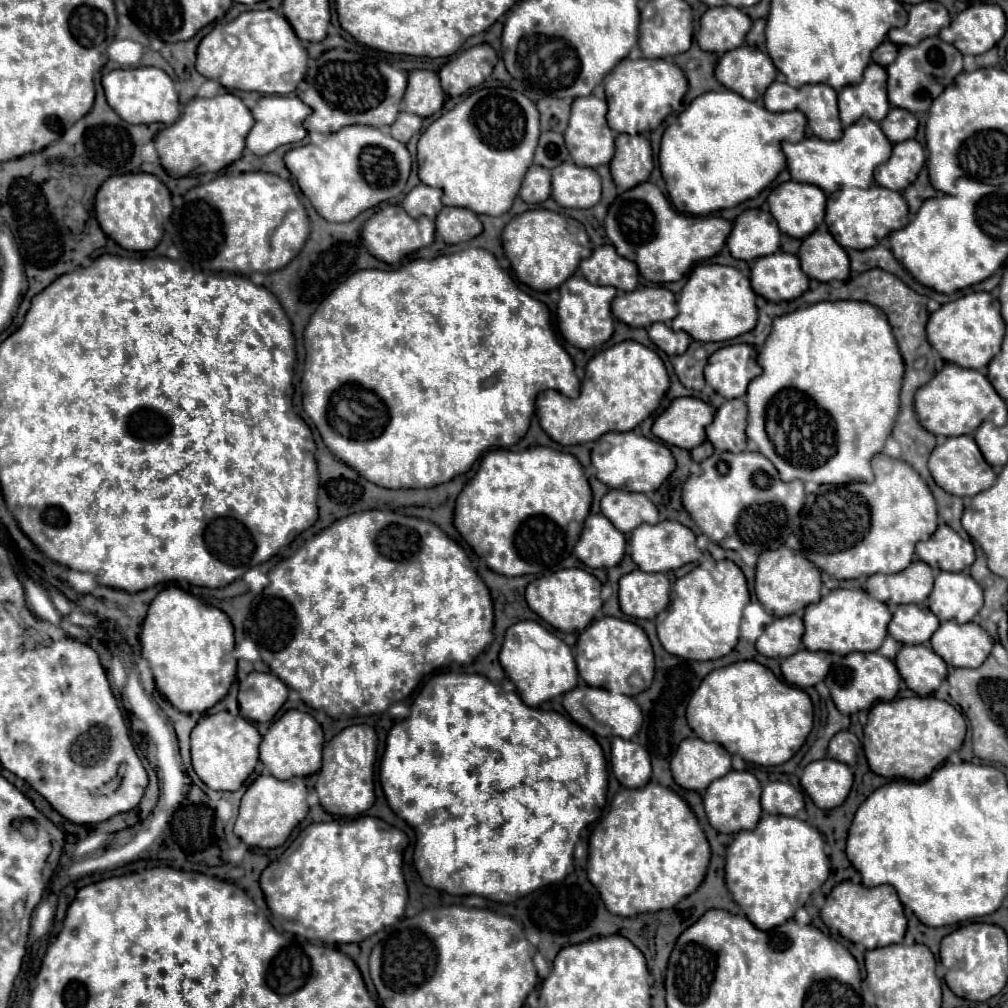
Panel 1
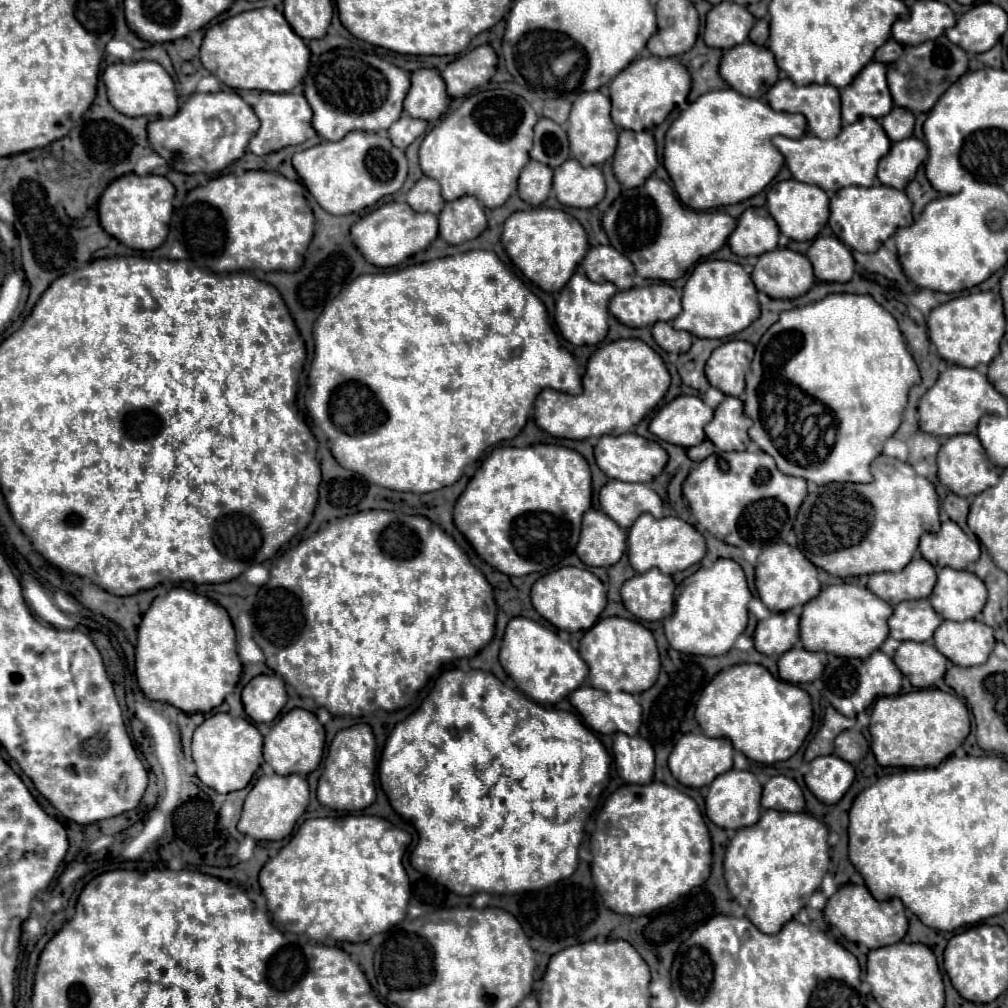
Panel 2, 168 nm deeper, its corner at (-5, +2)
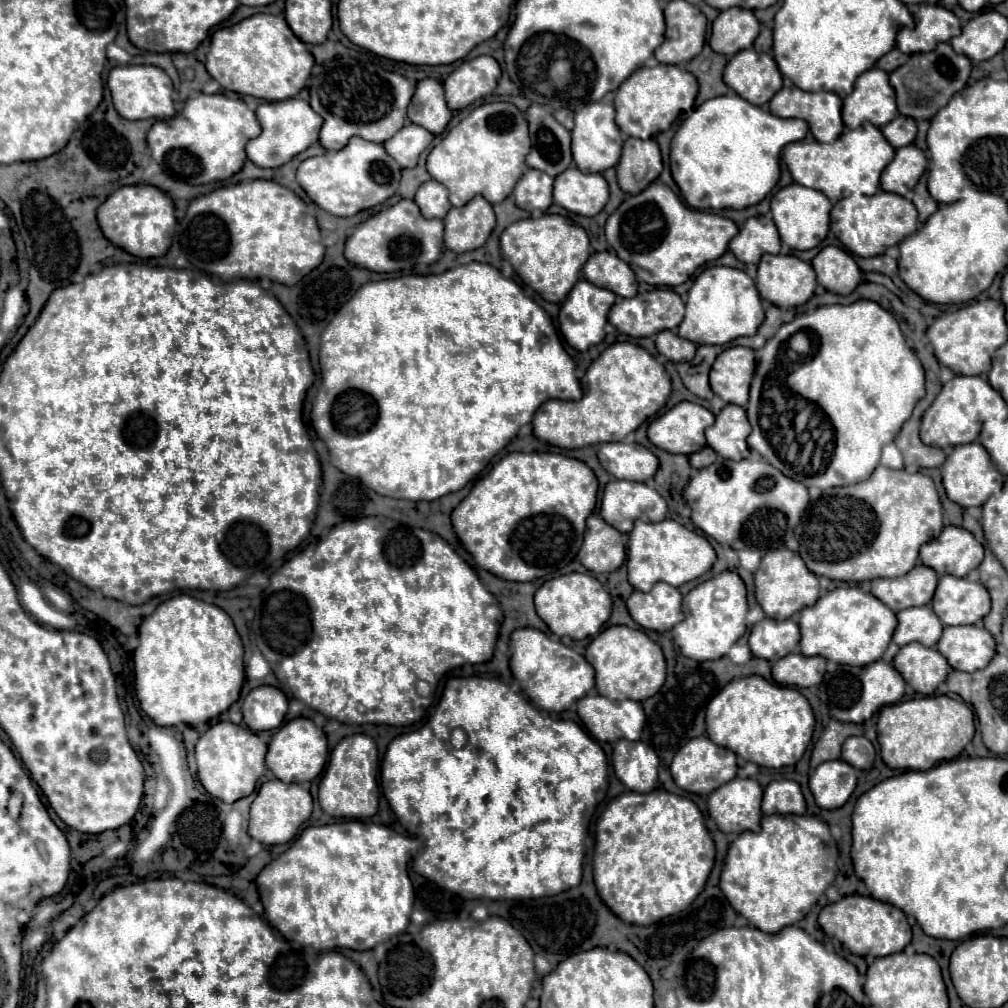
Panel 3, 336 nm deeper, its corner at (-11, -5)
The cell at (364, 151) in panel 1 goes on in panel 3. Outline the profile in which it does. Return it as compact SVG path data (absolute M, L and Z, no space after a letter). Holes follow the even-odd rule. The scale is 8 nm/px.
M352 137L340 151L328 151L322 157L302 161L296 171L296 181L308 197L326 213L336 217L352 217L364 209L384 203L396 193L400 179L402 167L386 153L384 145L370 143L360 137Z

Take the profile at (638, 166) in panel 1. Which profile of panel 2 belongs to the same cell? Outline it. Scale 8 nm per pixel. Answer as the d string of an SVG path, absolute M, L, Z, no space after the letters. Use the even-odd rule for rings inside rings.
M622 130L614 154L614 176L626 188L636 188L652 176L656 168L656 144L650 132Z

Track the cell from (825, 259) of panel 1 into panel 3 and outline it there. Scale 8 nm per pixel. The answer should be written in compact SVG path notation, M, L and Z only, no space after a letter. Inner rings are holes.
M828 245L814 259L812 267L818 275L818 283L832 293L850 295L862 279L862 271L848 251Z

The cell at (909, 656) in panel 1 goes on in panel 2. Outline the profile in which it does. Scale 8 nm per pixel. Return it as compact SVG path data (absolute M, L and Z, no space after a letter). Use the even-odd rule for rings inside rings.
M902 642L894 654L894 664L916 688L934 686L946 672L946 658L932 642Z

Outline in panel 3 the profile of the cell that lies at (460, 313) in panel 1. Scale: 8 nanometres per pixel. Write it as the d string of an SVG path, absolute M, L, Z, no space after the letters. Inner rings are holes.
M468 263L448 269L440 275L402 275L396 279L370 281L362 285L354 297L344 303L334 319L328 323L320 339L320 369L322 385L311 411L311 423L316 435L328 445L330 461L342 473L362 481L380 495L410 501L434 501L452 491L460 491L474 475L478 475L490 459L504 449L516 435L520 425L532 421L536 409L546 399L580 399L582 387L576 377L576 365L564 351L556 329L548 315L524 295L522 287L506 279L496 267L486 263Z

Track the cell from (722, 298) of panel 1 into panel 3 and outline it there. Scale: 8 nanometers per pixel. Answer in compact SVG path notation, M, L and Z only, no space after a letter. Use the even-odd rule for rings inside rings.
M708 267L688 291L686 315L678 327L678 335L696 345L724 345L736 337L756 335L764 321L764 307L754 281L740 269Z

